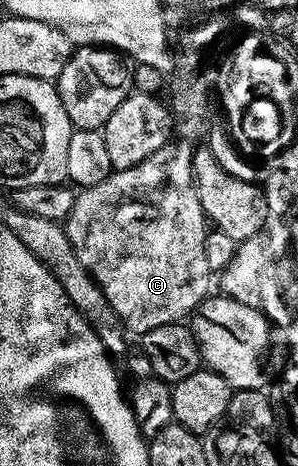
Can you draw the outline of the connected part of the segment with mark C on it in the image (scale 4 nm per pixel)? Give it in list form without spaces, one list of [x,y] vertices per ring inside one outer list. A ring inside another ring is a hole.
[[[171,141],[166,143],[160,149],[156,149],[156,153],[152,153],[152,157],[144,157],[144,161],[140,161],[140,165],[132,165],[123,171],[113,170],[108,177],[104,177],[104,181],[100,181],[100,185],[92,185],[79,190],[74,196],[72,213],[68,213],[68,217],[64,221],[66,236],[68,241],[72,241],[72,249],[76,249],[76,257],[80,257],[80,265],[84,265],[84,269],[88,269],[88,273],[94,278],[96,285],[100,285],[104,297],[108,297],[108,305],[112,305],[116,317],[120,317],[122,326],[126,328],[127,332],[134,334],[135,331],[135,336],[138,337],[141,337],[148,329],[158,328],[159,325],[183,322],[187,317],[193,315],[194,310],[212,291],[212,272],[208,269],[208,260],[204,253],[208,220],[200,205],[200,197],[196,193],[194,174],[192,173],[193,156],[194,147],[189,142]]]

